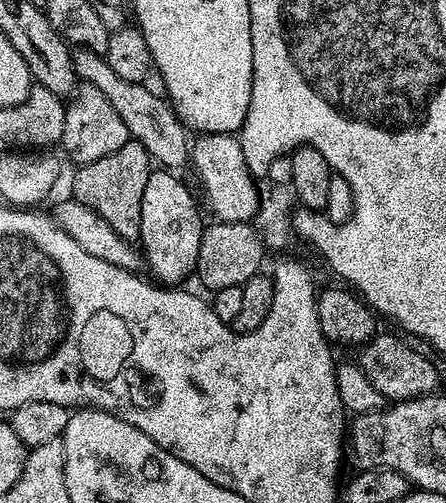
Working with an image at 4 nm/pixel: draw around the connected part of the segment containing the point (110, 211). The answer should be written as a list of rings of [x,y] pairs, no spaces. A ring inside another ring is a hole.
[[[129,140],[118,148],[118,152],[110,152],[110,156],[102,156],[102,160],[79,167],[72,178],[70,194],[76,201],[86,204],[86,208],[98,212],[98,216],[102,216],[102,220],[106,220],[106,224],[118,232],[118,236],[135,243],[142,232],[142,195],[153,169],[154,162],[146,148]]]

